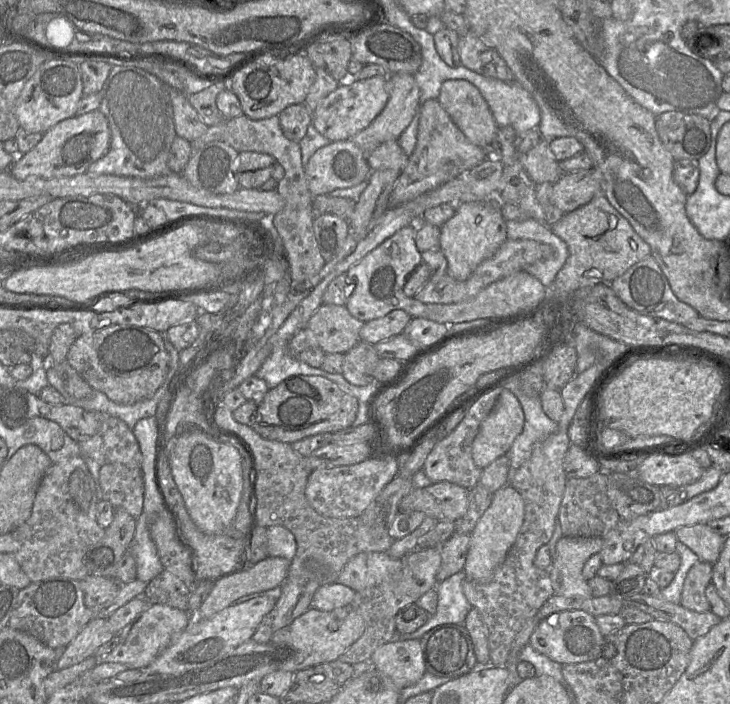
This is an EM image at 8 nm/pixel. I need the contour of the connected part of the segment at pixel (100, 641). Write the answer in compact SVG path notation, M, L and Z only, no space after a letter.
M92 619L66 646L56 663L56 669L66 669L94 656L96 650L115 635L108 619Z

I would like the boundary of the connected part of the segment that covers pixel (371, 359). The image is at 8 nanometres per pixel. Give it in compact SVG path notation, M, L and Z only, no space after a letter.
M360 340L345 354L341 374L352 385L369 385L375 382L373 372L379 360L375 346Z

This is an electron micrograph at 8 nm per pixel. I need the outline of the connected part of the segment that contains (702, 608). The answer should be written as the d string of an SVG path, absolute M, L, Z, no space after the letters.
M699 561L694 564L684 581L680 604L698 613L710 611L710 604L705 595L713 576L713 565Z

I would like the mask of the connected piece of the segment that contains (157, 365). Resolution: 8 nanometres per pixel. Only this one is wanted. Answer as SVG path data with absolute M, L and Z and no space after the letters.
M115 324L79 335L68 351L67 359L94 389L123 405L152 397L170 368L170 355L161 334L134 325Z

